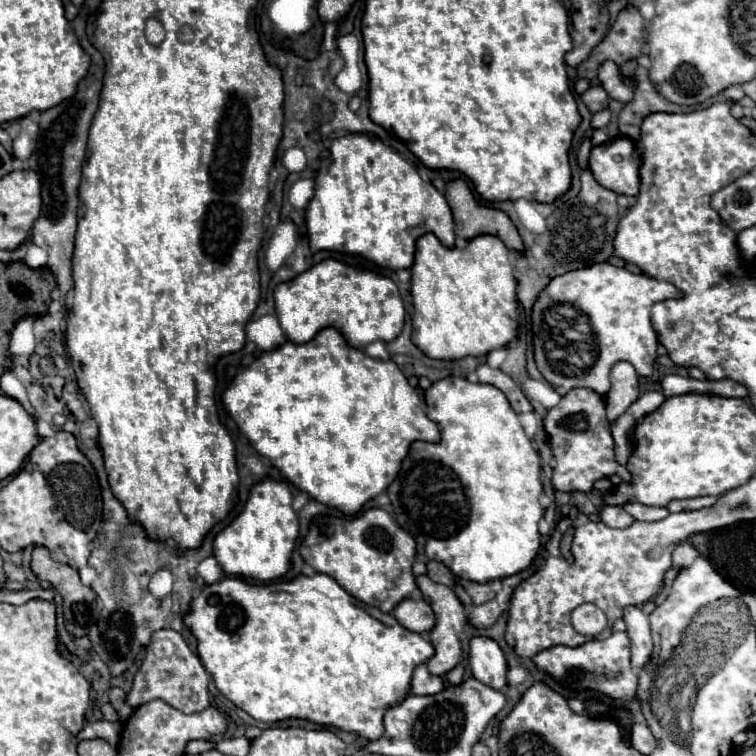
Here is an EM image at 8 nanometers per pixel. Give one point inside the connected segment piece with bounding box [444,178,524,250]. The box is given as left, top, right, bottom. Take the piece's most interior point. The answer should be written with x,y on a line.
471,218

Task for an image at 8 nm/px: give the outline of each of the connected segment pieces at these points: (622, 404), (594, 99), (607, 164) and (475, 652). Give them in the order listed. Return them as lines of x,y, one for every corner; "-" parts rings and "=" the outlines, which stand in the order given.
616,362
610,370
610,392
606,394
608,420
614,422
638,398
638,374
630,362
=
592,86
588,88
584,94
582,94
582,102
588,106
588,110
594,114
594,112
600,112
608,106
608,94
604,92
602,86
=
620,136
620,140
616,138
594,146
588,158
588,168
604,188
626,196
638,194
640,156
632,140
=
486,636
470,640
470,668
480,682
498,690
506,686
506,658
496,640

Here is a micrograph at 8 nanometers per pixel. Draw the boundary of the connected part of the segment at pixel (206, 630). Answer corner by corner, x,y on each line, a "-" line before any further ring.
314,574
314,576
296,576
294,580
284,580
284,582
276,582
276,584
248,584
240,578
222,578
220,582
214,582
210,586
204,586
204,590
200,592
200,596
192,598
190,602
190,610
184,614
184,624
192,630
192,634
198,640
198,656
204,664
204,668
208,670
208,674
212,676
216,688
228,698
232,700
238,708
242,708
244,712
248,712
252,718
260,720
260,722
276,722
276,720
286,720
286,718
306,718
314,724
324,724
324,726
336,726
348,732
356,732
368,740
376,740
382,736
384,726
382,726
382,716
388,708
400,704
406,696
408,696
408,688
410,688
410,678
412,672
418,664
424,664
432,654
434,648
430,644
430,640
418,632
410,632
406,628
402,628
392,614
380,612
372,606
362,604
360,600
352,598
346,590
342,590
330,576
326,574

